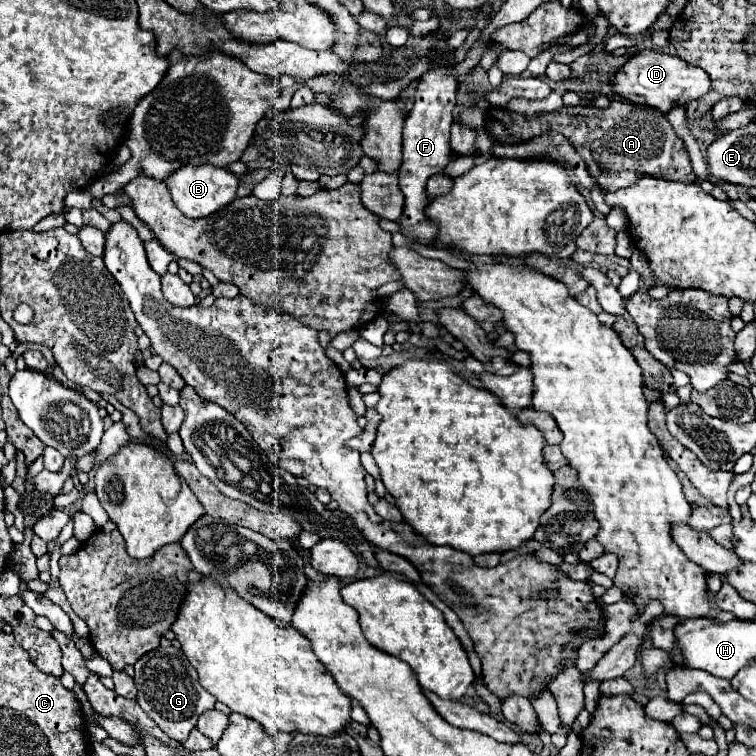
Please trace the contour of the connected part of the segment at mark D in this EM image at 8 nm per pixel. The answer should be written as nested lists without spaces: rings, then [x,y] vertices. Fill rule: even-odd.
[[[647,48],[631,56],[627,64],[617,70],[617,74],[611,78],[611,90],[631,104],[647,104],[661,112],[669,112],[677,102],[685,104],[697,96],[703,96],[709,90],[709,76],[703,68],[691,66],[679,56]]]

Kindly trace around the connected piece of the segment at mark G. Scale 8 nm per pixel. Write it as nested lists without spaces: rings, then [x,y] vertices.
[[[159,646],[151,652],[147,652],[145,656],[141,656],[137,662],[135,662],[135,686],[137,686],[137,704],[155,720],[155,724],[173,740],[181,742],[185,740],[185,736],[189,736],[189,722],[197,722],[199,716],[205,712],[205,710],[213,710],[215,708],[215,702],[217,698],[213,694],[209,694],[201,684],[199,684],[199,678],[197,678],[197,672],[195,668],[189,664],[189,660],[185,658],[185,654],[179,650],[179,648],[173,648],[173,646]]]

